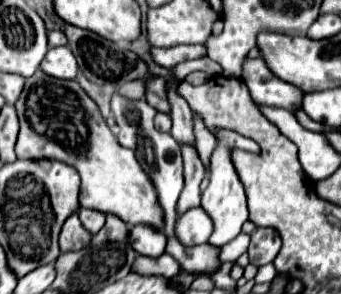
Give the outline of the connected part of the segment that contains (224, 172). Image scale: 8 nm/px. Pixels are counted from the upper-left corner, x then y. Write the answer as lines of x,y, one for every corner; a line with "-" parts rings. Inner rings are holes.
216,129
214,131
216,137
216,149
210,155
210,185
206,187
206,191
202,193
202,207
204,211
208,211
208,215
214,221
214,233
210,235
208,243
222,247
228,241
232,241
238,233
242,223
248,219
248,207
246,207
246,193
244,193
244,185
236,173
236,167
232,163
232,149
246,149
250,153
260,153
260,147
256,145
256,141
232,131
232,129

